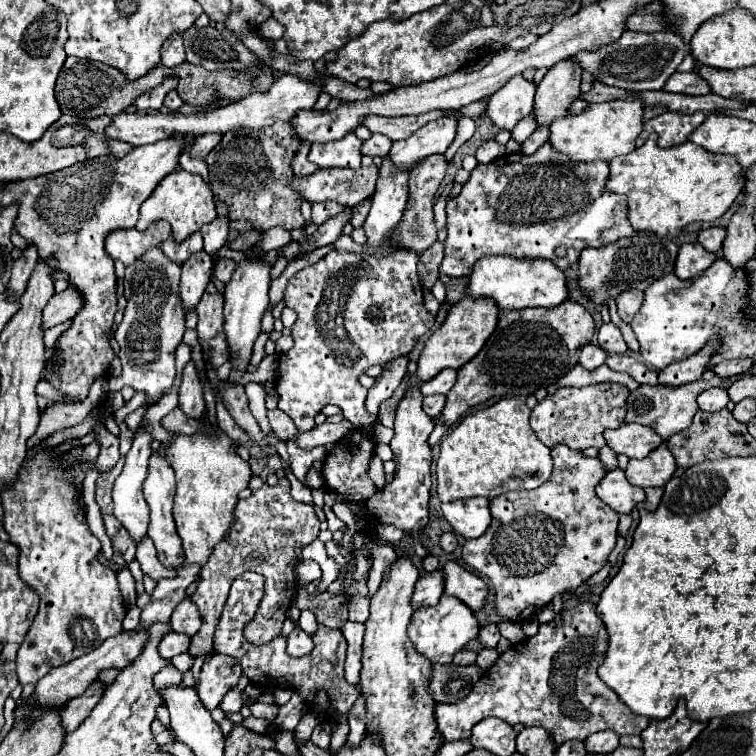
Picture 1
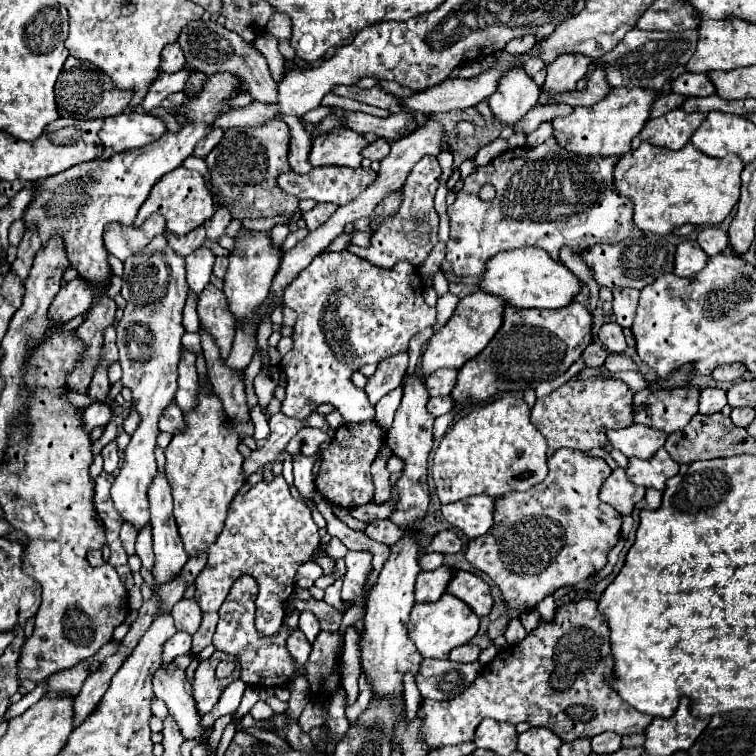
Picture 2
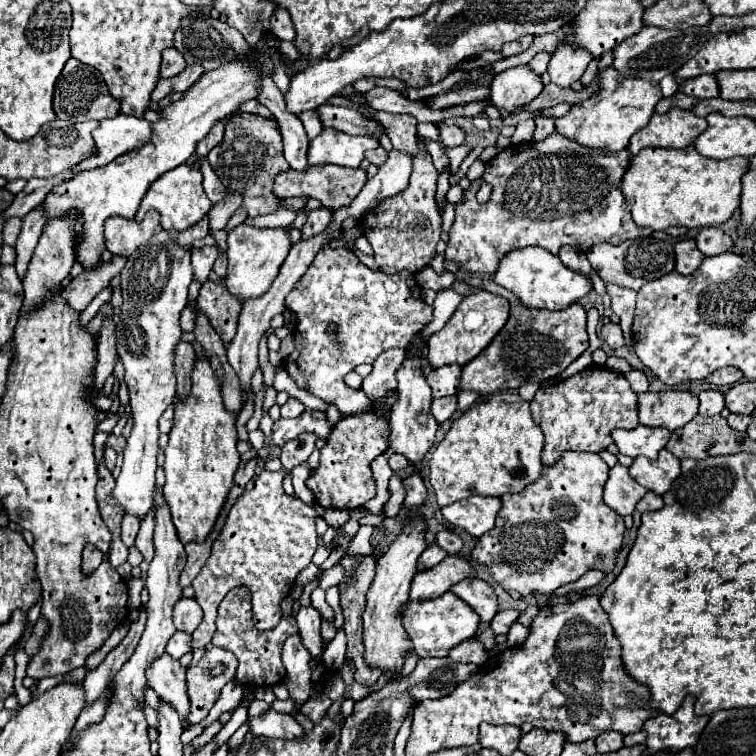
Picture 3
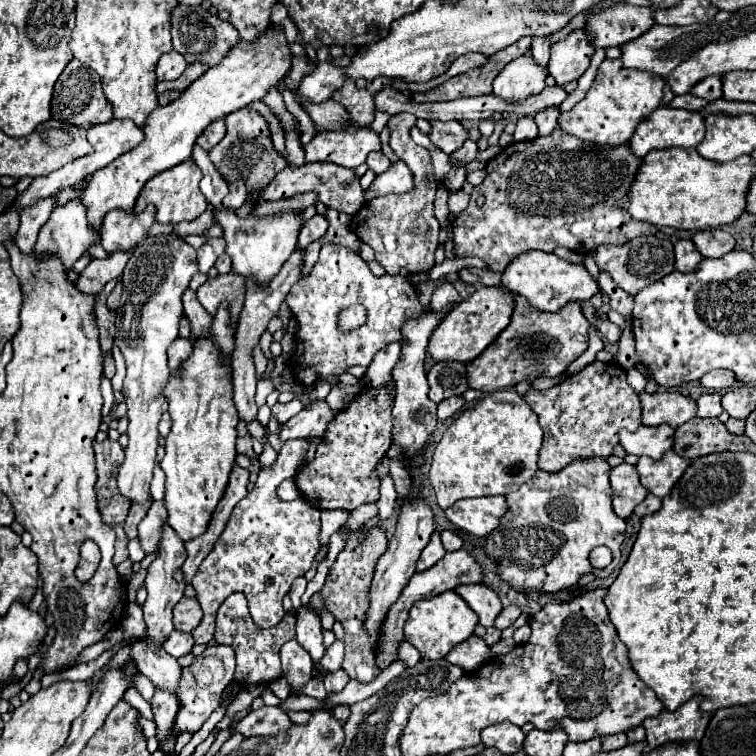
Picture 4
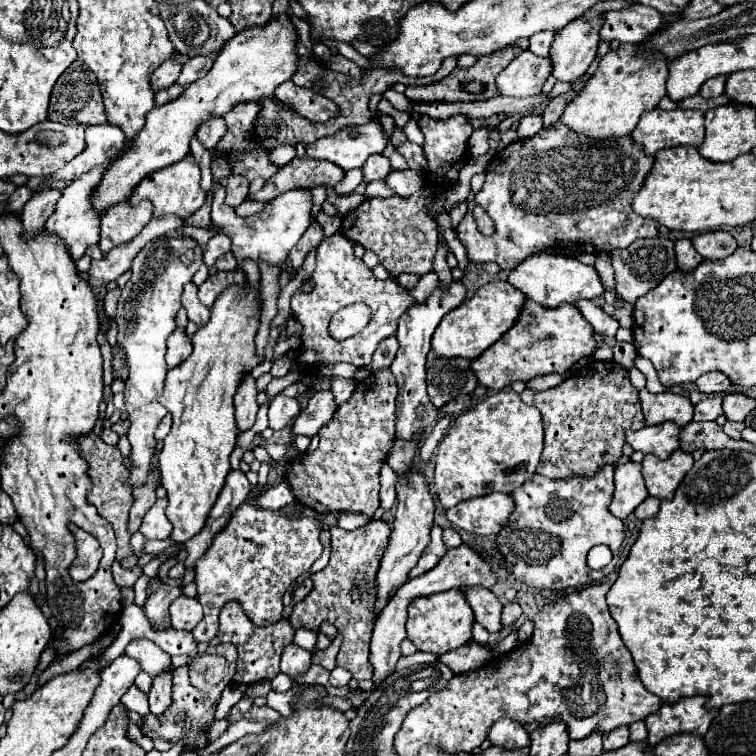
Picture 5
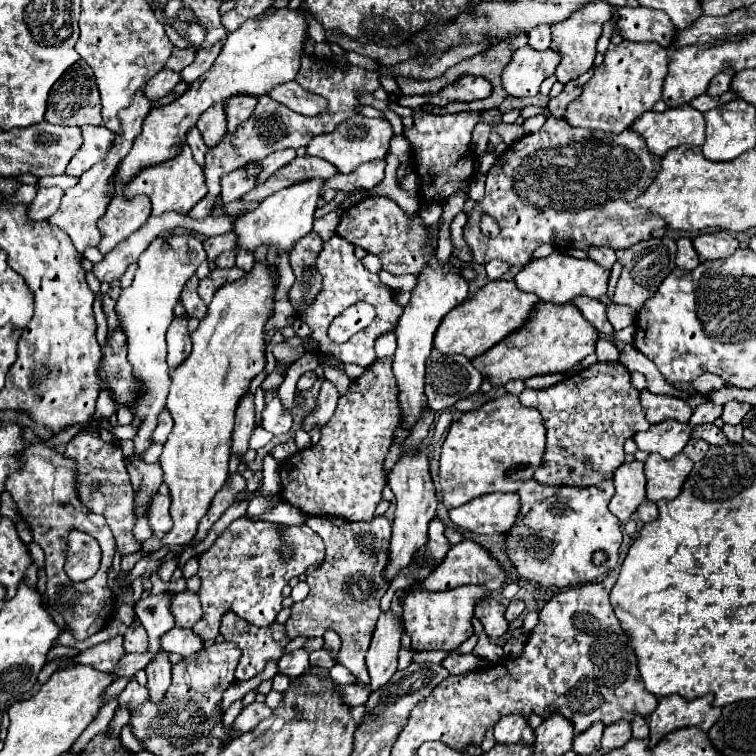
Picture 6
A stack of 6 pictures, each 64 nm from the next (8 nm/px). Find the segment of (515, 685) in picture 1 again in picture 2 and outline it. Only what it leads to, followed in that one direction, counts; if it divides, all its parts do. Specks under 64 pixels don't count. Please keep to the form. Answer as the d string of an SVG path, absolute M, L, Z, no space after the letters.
M590 598L586 600L580 600L580 602L570 602L570 604L564 604L564 606L558 606L556 608L556 616L552 622L540 622L538 628L528 634L520 644L516 646L510 646L508 650L500 652L490 664L484 666L484 670L480 672L480 676L470 684L468 690L464 690L460 696L452 698L452 700L446 700L446 702L436 702L436 700L424 700L420 710L422 716L424 716L424 738L428 740L428 746L430 748L440 748L440 746L448 746L448 744L462 744L462 742L470 742L474 738L474 730L476 726L484 720L484 718L494 718L494 720L500 720L500 722L510 722L510 724L518 724L518 722L528 722L530 726L544 726L548 730L552 730L554 734L560 736L562 742L570 742L570 740L576 740L576 738L592 738L596 736L598 732L606 732L606 730L612 730L620 736L624 734L642 734L646 730L646 726L652 722L652 718L648 714L642 714L638 710L634 710L628 702L624 702L618 692L614 692L608 684L606 684L606 678L612 676L612 656L610 656L610 628L604 620L604 616L598 612L598 604Z

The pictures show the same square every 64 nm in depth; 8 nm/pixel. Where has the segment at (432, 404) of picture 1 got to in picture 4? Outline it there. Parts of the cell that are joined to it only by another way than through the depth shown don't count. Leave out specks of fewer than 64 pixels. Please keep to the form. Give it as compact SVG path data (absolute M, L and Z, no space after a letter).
M448 398L448 400L442 400L436 408L436 414L438 414L438 420L448 420L452 418L460 408L464 406L464 400L462 398Z

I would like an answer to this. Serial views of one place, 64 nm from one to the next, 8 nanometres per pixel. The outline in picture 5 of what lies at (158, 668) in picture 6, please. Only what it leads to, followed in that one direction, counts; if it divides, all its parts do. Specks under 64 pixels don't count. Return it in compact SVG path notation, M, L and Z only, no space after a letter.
M170 676L154 678L148 700L150 700L150 712L156 716L164 716L164 712L172 706L172 678Z

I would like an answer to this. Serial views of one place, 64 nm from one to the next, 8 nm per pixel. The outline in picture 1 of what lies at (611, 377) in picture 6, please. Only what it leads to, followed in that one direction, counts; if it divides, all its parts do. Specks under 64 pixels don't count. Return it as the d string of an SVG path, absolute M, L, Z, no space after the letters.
M592 384L592 386L584 386L584 388L558 388L552 396L544 398L542 402L536 404L536 408L532 410L530 416L530 426L536 432L536 436L548 446L552 448L554 444L566 444L572 450L584 450L584 448L602 448L604 446L604 436L602 432L606 428L618 428L624 422L624 408L626 408L626 394L628 388L622 384Z

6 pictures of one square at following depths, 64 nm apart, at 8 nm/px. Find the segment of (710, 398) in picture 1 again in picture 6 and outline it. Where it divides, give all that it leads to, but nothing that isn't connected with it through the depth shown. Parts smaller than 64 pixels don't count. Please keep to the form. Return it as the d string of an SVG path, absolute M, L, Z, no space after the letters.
M708 400L708 402L700 404L700 406L694 410L694 414L692 414L692 418L690 418L690 424L694 426L694 424L714 422L720 414L722 414L722 406L716 404L716 402L712 402L712 400Z

